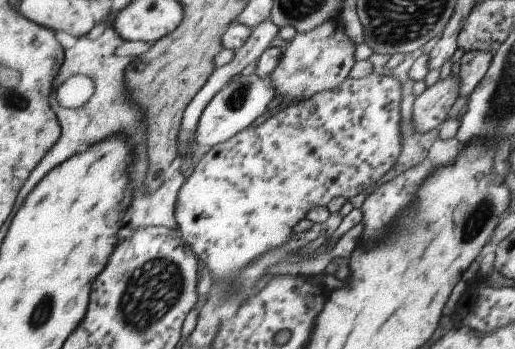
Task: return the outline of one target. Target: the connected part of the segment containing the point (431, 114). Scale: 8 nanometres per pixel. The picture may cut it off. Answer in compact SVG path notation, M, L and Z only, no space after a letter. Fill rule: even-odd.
M449 74L447 78L439 79L435 84L427 87L414 100L413 126L417 132L425 134L448 118L451 106L459 96L459 76Z

